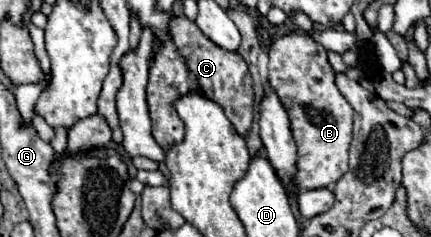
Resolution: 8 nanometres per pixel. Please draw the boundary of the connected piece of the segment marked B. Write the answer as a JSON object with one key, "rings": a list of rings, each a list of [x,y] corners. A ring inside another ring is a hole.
{"rings":[[[308,33],[278,37],[270,47],[268,83],[290,117],[290,129],[298,147],[296,185],[300,189],[318,189],[336,183],[348,171],[354,113],[334,83],[334,69],[328,63],[326,49]]]}

